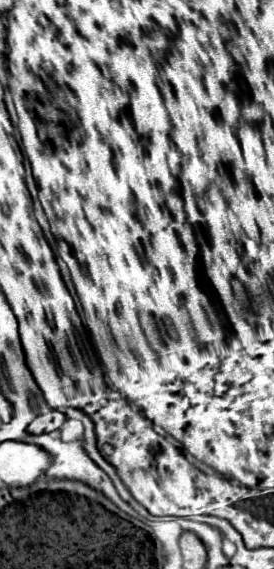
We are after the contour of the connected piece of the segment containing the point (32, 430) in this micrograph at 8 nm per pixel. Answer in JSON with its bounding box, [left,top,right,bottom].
[27,410,65,434]

